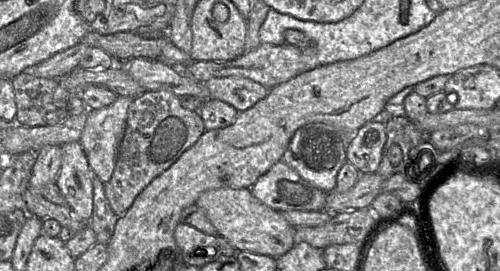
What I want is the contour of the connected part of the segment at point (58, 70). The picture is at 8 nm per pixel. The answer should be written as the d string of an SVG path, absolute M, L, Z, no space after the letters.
M79 42L46 60L25 68L22 72L41 78L60 78L79 67L81 58L89 49L91 46Z

